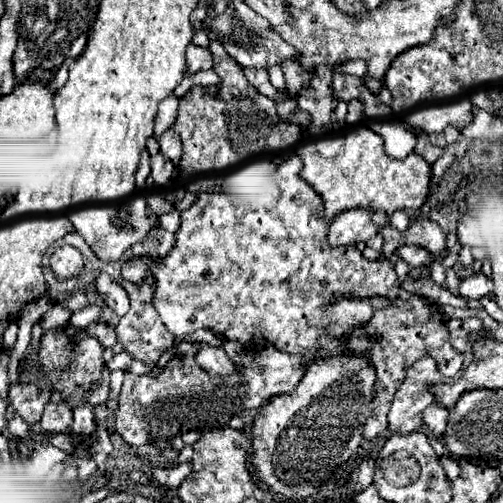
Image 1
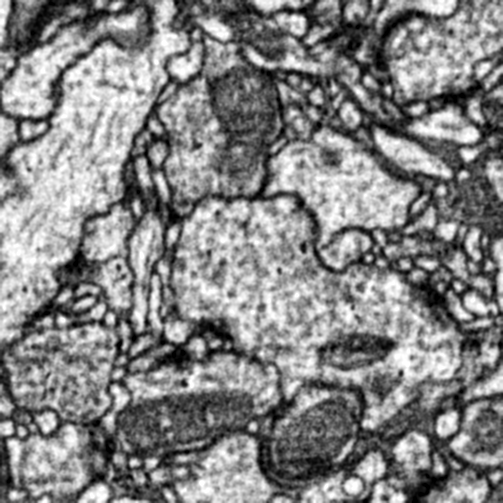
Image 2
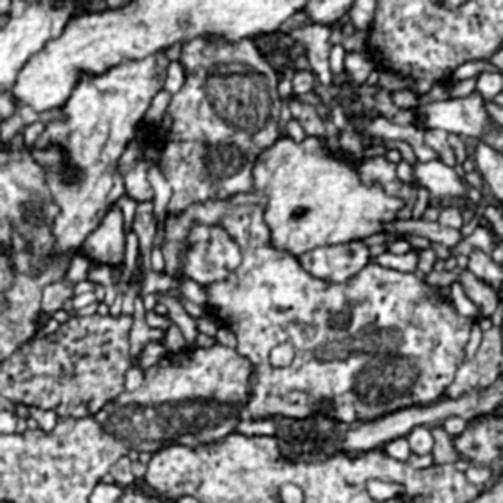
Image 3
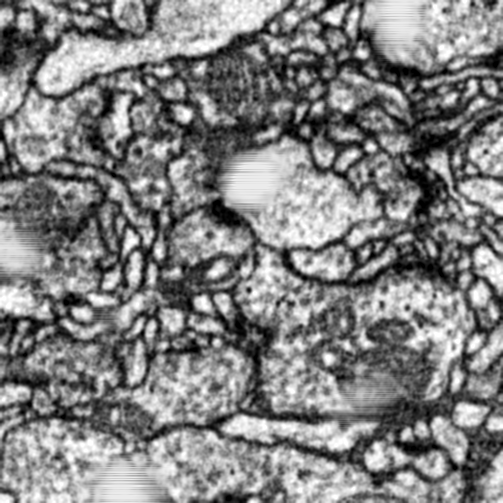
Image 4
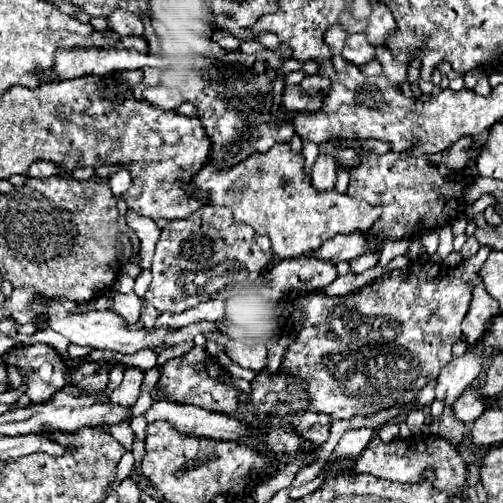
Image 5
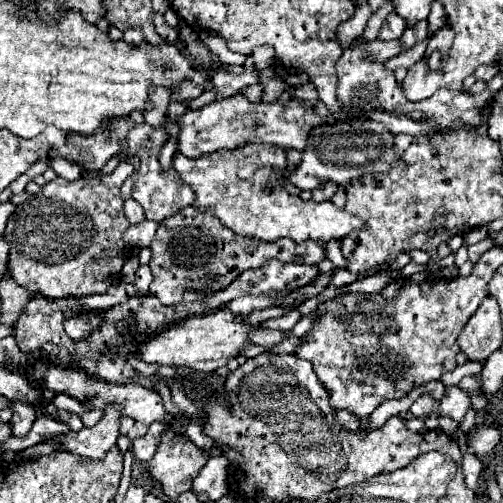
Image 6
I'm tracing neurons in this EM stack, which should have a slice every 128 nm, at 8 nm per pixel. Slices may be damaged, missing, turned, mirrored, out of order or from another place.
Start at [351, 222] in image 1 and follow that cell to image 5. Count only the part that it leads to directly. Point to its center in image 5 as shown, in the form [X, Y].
[306, 273]

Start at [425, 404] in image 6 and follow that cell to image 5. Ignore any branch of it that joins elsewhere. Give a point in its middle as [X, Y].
[415, 421]

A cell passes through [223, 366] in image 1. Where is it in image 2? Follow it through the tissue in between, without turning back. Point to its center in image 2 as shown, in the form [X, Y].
[198, 349]

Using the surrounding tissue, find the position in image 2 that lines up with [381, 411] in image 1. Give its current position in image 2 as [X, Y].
[383, 417]

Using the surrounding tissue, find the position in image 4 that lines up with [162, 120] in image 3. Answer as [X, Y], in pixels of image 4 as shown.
[168, 118]

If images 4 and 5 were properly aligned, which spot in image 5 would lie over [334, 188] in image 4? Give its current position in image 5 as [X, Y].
[334, 190]

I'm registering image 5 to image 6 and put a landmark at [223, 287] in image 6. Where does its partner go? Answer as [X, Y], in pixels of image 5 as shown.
[228, 291]

